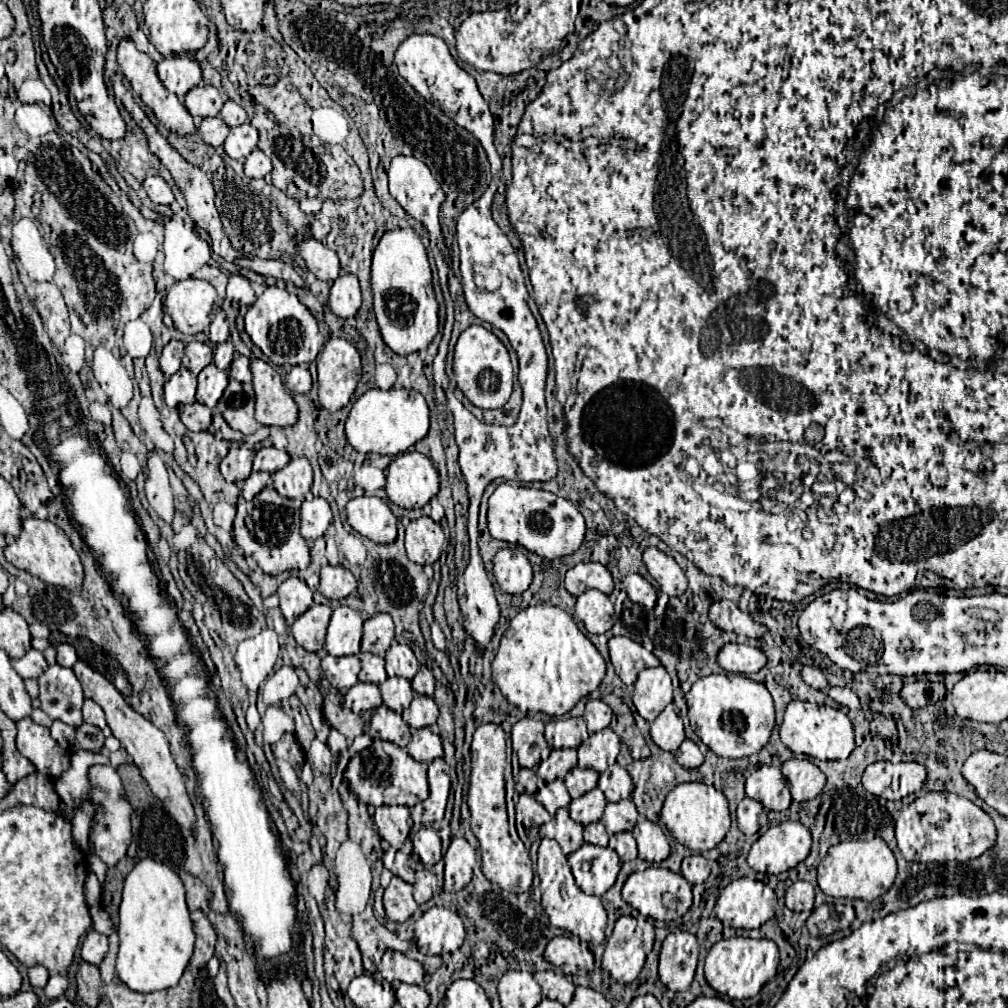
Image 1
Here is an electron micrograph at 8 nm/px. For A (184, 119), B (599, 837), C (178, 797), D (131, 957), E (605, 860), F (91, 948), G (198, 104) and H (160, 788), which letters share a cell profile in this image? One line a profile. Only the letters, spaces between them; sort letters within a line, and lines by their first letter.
A
B
C H
D
E
F
G

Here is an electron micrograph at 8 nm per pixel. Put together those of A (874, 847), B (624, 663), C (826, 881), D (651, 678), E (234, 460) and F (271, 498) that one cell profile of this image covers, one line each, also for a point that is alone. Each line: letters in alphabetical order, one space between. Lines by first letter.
A C
B
D
E
F

